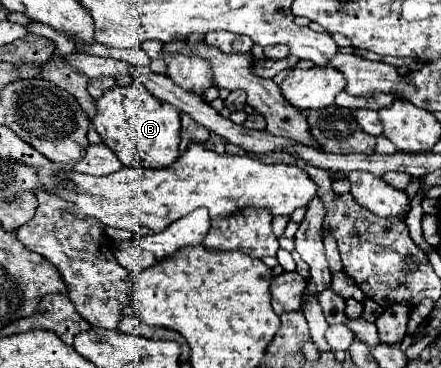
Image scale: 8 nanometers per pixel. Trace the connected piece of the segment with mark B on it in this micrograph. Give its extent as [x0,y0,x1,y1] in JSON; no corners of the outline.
[91,81,181,169]

